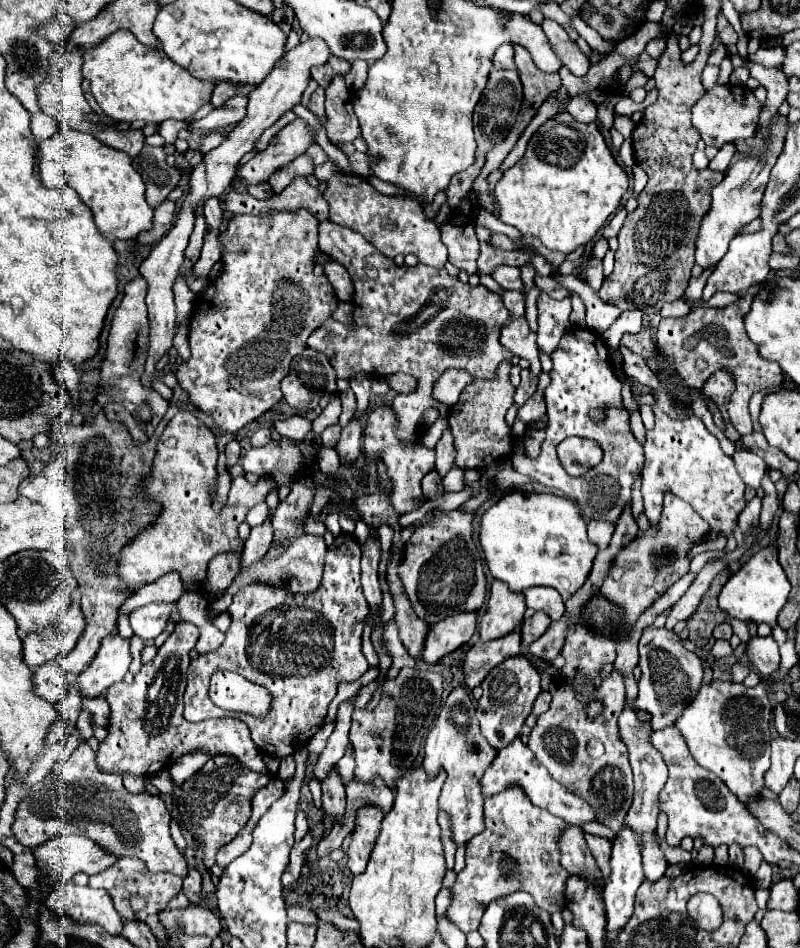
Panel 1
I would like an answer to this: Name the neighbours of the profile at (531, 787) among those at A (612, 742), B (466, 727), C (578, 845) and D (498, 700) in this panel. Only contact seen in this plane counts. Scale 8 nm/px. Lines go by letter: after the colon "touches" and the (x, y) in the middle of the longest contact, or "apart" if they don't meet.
A: touches (559, 782)
B: touches (482, 775)
C: touches (572, 824)
D: touches (508, 743)

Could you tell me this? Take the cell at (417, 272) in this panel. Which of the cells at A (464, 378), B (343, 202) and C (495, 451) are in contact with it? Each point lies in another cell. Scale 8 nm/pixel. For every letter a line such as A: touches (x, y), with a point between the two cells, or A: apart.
A: touches (442, 374)
B: touches (362, 236)
C: touches (494, 373)

